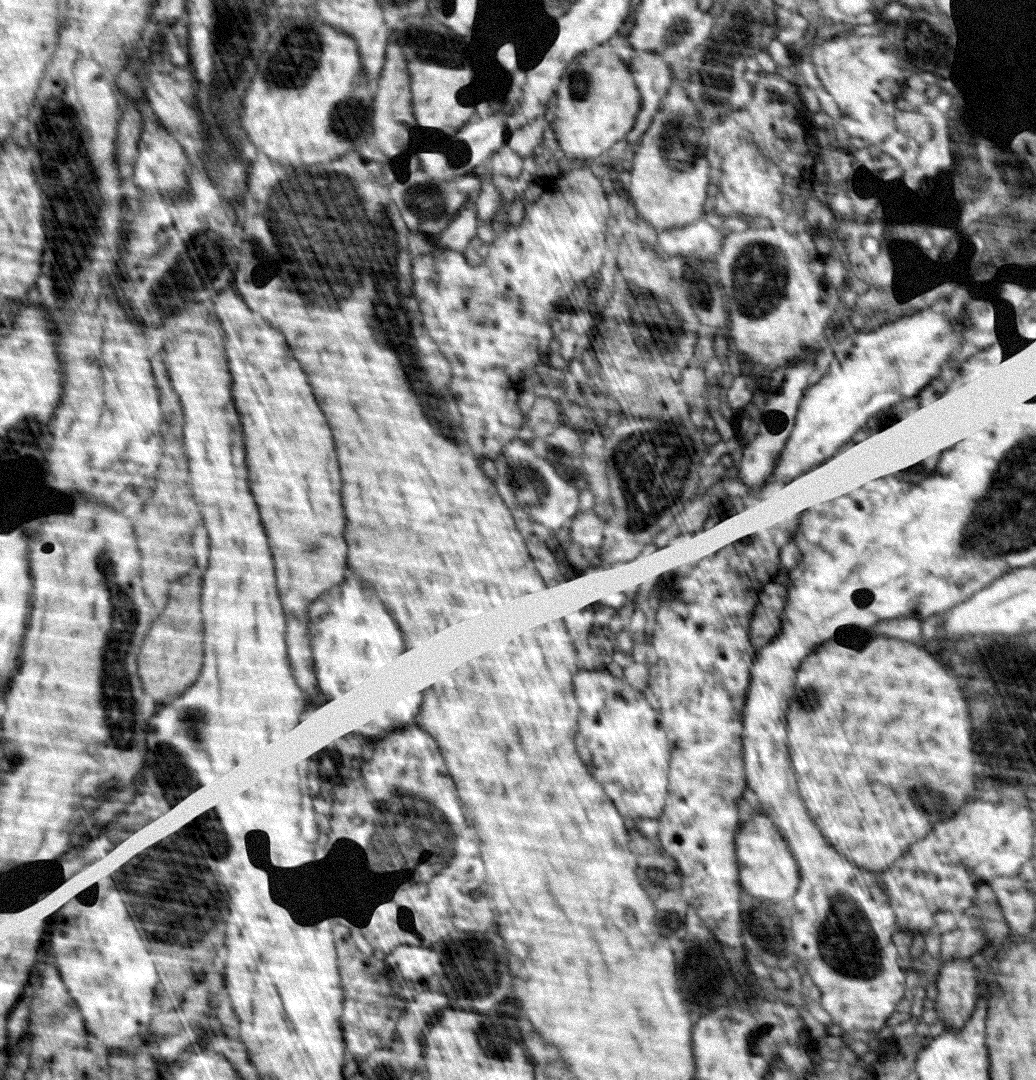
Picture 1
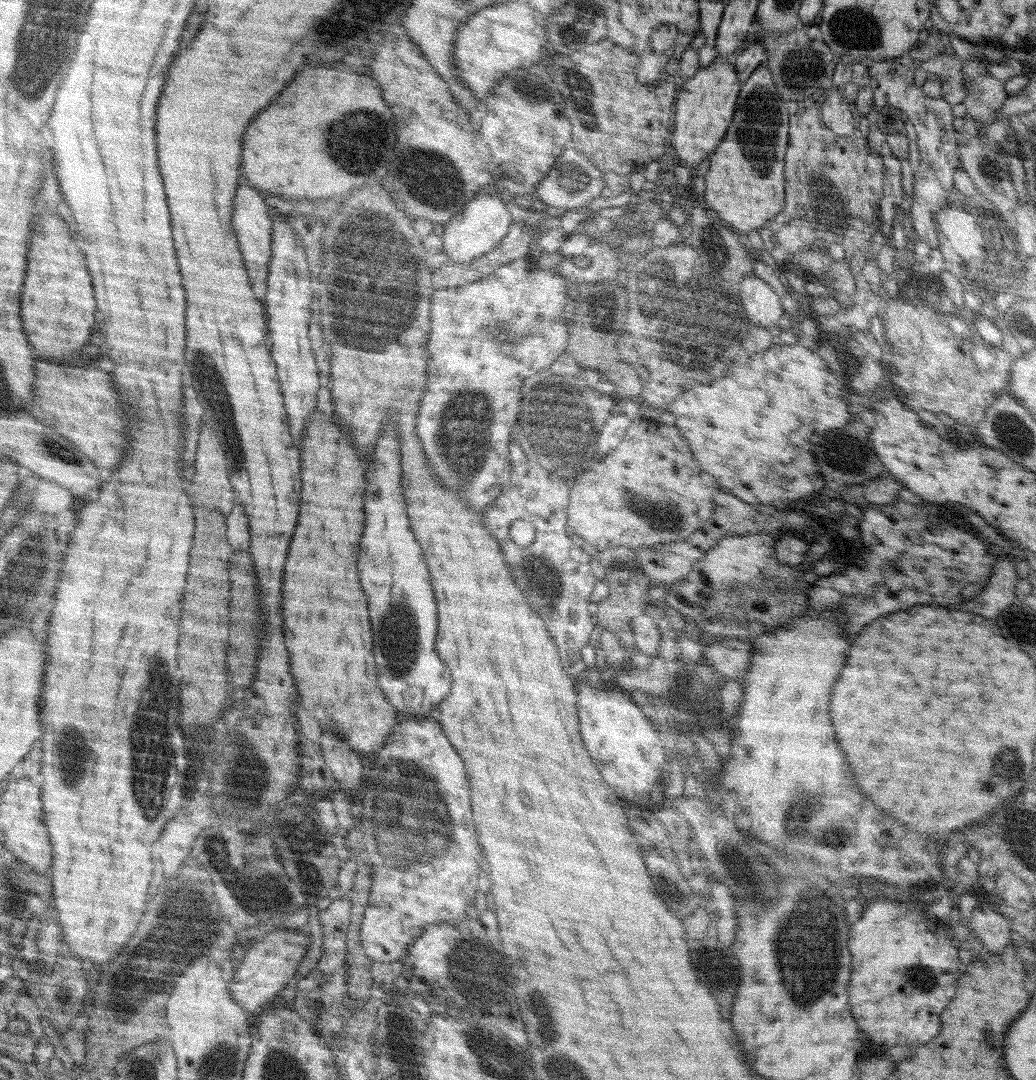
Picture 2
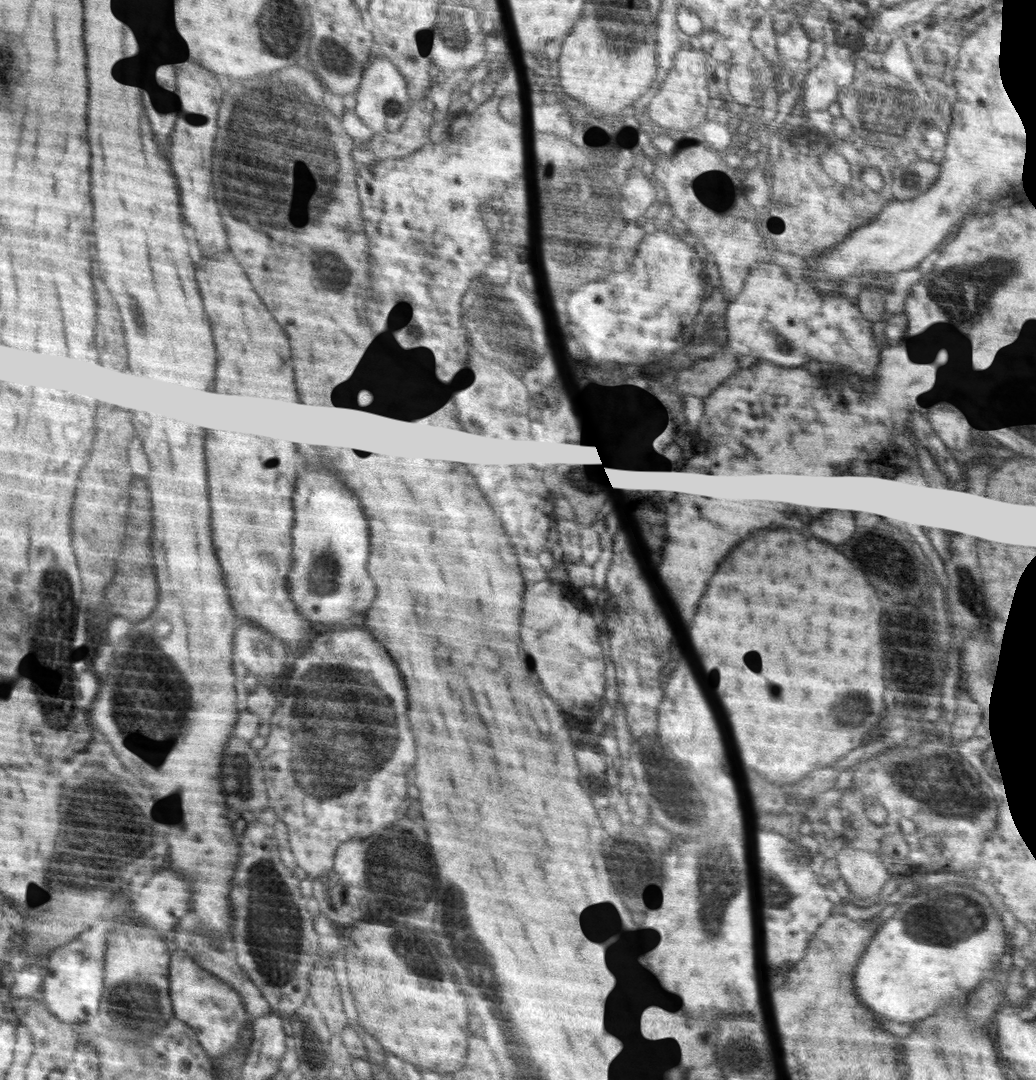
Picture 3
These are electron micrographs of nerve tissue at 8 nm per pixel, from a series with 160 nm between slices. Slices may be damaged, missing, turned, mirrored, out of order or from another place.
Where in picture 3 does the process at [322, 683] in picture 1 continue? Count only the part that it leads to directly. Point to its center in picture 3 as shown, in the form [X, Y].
[331, 580]

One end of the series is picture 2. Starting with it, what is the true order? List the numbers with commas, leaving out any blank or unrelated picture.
2, 3, 1

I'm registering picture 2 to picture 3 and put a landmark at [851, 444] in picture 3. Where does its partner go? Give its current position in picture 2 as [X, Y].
[999, 572]

